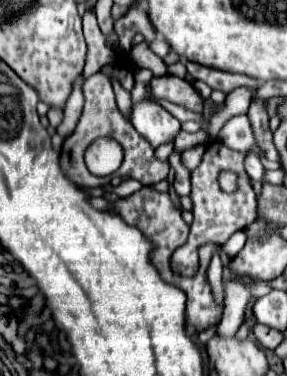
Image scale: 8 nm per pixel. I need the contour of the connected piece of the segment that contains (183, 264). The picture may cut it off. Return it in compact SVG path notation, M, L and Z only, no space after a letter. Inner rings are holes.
M215 140L207 146L201 164L191 172L191 186L193 186L191 188L191 200L193 200L191 234L189 234L187 244L177 248L175 254L171 256L173 270L183 276L193 276L197 272L197 266L199 266L197 250L201 244L208 242L224 244L233 232L245 230L251 222L257 220L257 196L255 196L253 186L249 182L249 176L245 172L245 156L241 152L227 148L223 142ZM221 170L233 170L239 174L239 190L235 194L225 194L217 186L217 174Z

